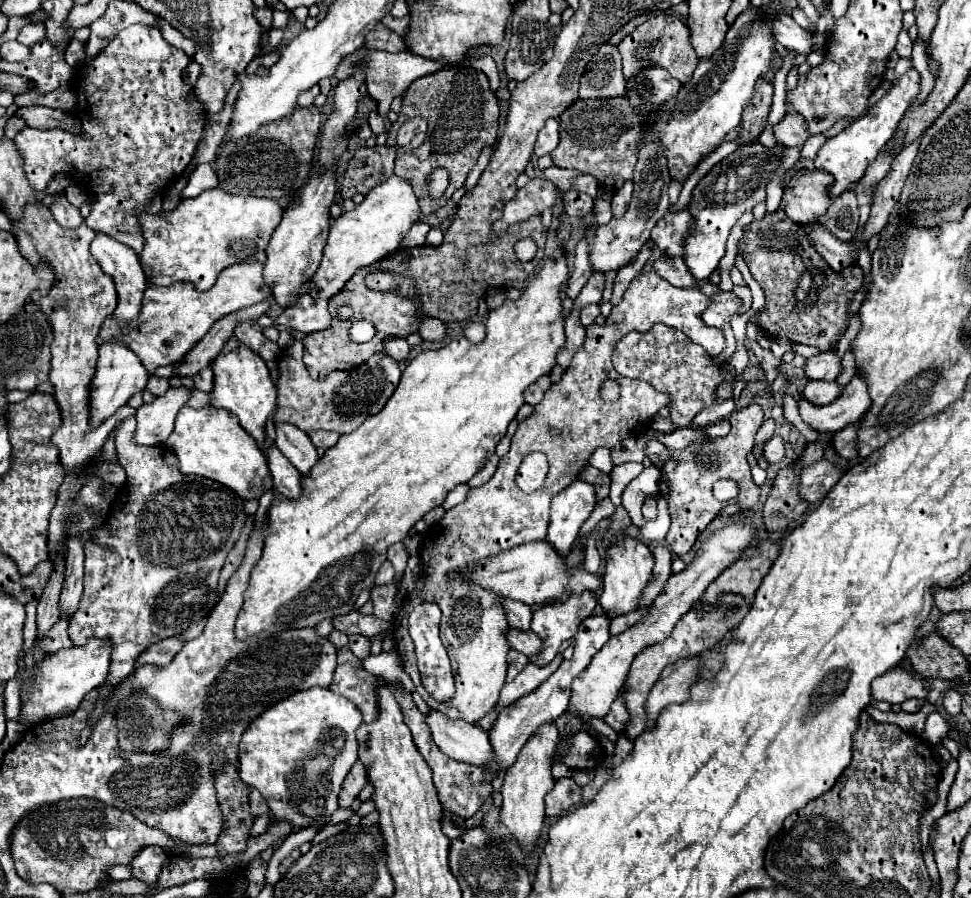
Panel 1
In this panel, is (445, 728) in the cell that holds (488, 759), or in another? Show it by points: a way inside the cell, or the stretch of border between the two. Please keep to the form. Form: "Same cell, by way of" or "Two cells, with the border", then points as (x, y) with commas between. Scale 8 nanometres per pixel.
Same cell, by way of (467, 743)

